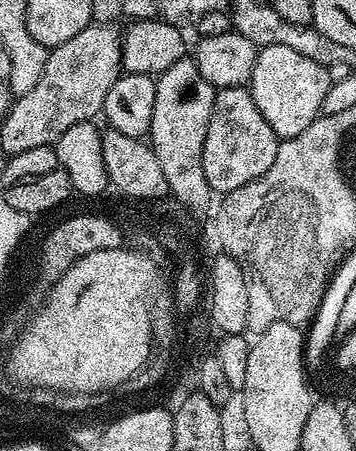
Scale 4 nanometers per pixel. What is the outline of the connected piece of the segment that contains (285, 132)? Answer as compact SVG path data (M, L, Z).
M263 45L258 48L248 90L255 99L255 107L267 119L278 139L299 135L322 116L323 99L327 99L330 82L327 68L307 59L294 48L283 45Z

